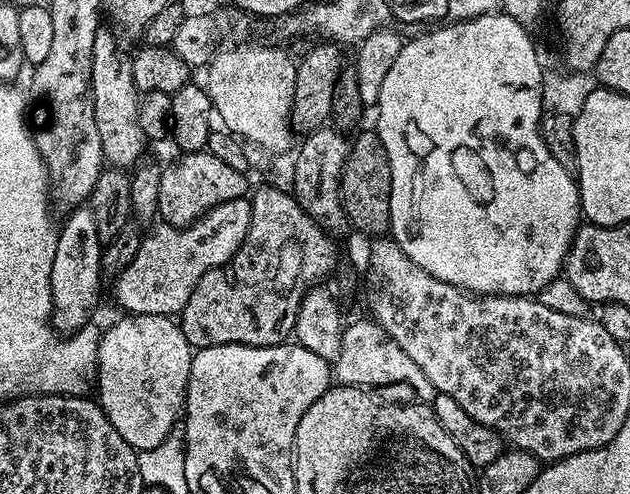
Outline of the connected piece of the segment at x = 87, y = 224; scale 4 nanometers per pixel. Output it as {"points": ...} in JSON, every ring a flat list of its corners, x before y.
{"points":[[81,205,69,215,72,216,62,223,56,237,51,273,52,326,64,337,89,326,88,318,100,303,100,267,102,271,102,244,91,206]]}

